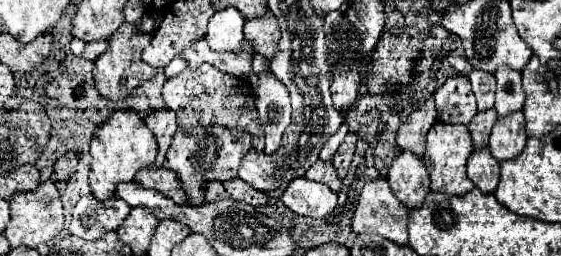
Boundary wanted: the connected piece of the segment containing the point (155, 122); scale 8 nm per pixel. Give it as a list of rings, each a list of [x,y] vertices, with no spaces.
[[[158,109],[158,111],[148,113],[144,123],[156,135],[156,141],[158,141],[158,157],[156,157],[154,165],[162,167],[162,161],[166,157],[166,151],[168,151],[168,147],[172,143],[176,127],[178,127],[176,125],[176,115],[170,109]]]

